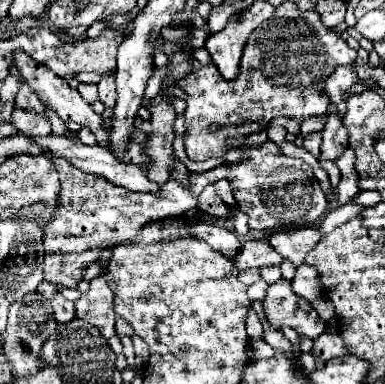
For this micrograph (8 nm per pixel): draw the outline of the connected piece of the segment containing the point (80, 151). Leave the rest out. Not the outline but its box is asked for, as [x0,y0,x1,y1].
[35,135,159,193]

